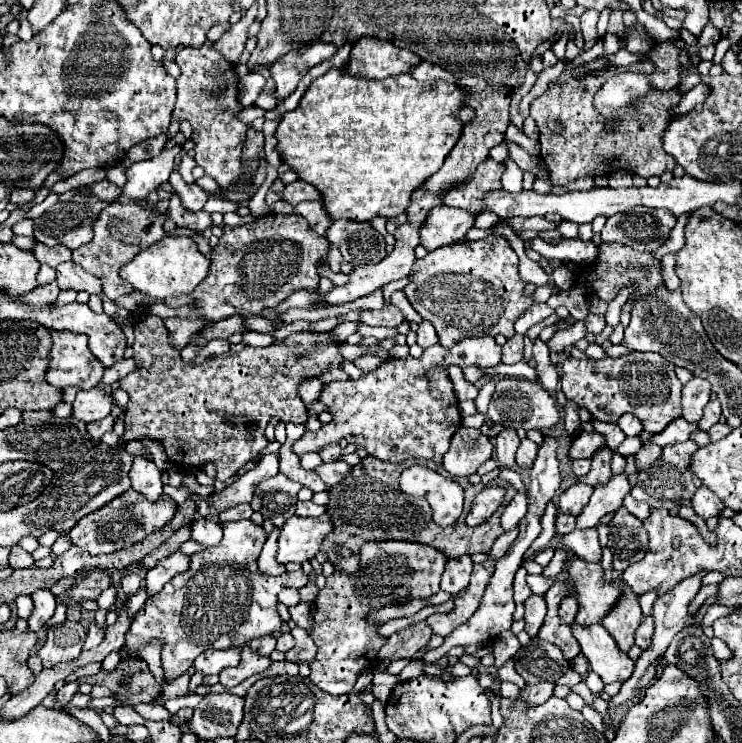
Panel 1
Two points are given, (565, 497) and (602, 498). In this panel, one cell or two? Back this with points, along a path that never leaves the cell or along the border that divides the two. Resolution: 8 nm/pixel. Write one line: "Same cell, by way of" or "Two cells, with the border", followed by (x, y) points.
Two cells, with the border (575, 517), (578, 514), (580, 514), (580, 512), (582, 512), (584, 506), (586, 506), (586, 504), (590, 501), (590, 498), (594, 493), (594, 487)

